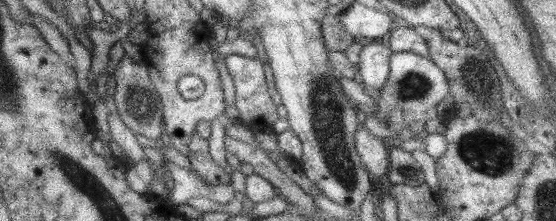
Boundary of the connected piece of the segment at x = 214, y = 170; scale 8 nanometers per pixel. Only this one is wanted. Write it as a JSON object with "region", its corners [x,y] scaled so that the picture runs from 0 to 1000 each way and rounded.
{"region":[[[347,597],[335,647],[340,697],[340,769],[349,774],[360,810],[372,819],[381,842],[394,833],[414,837],[414,792],[405,783],[394,747],[383,729],[372,683],[372,633],[360,602]]]}

